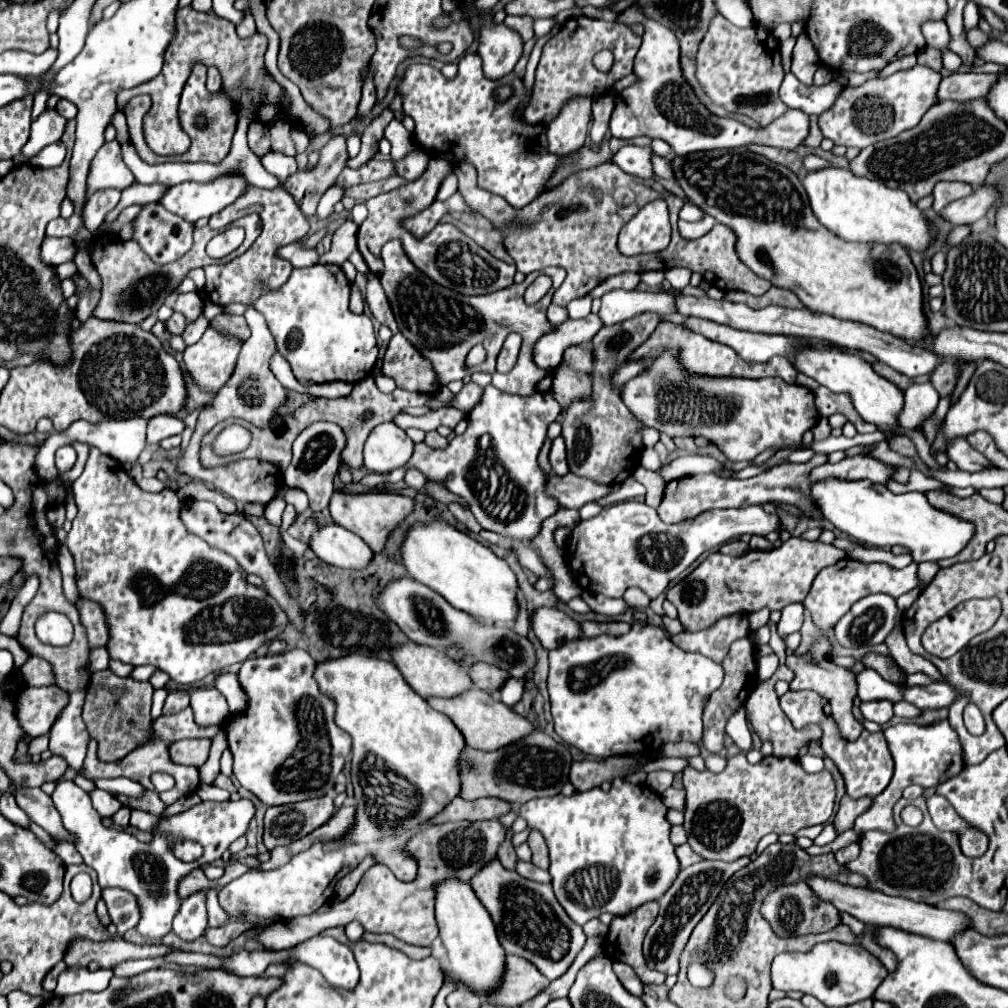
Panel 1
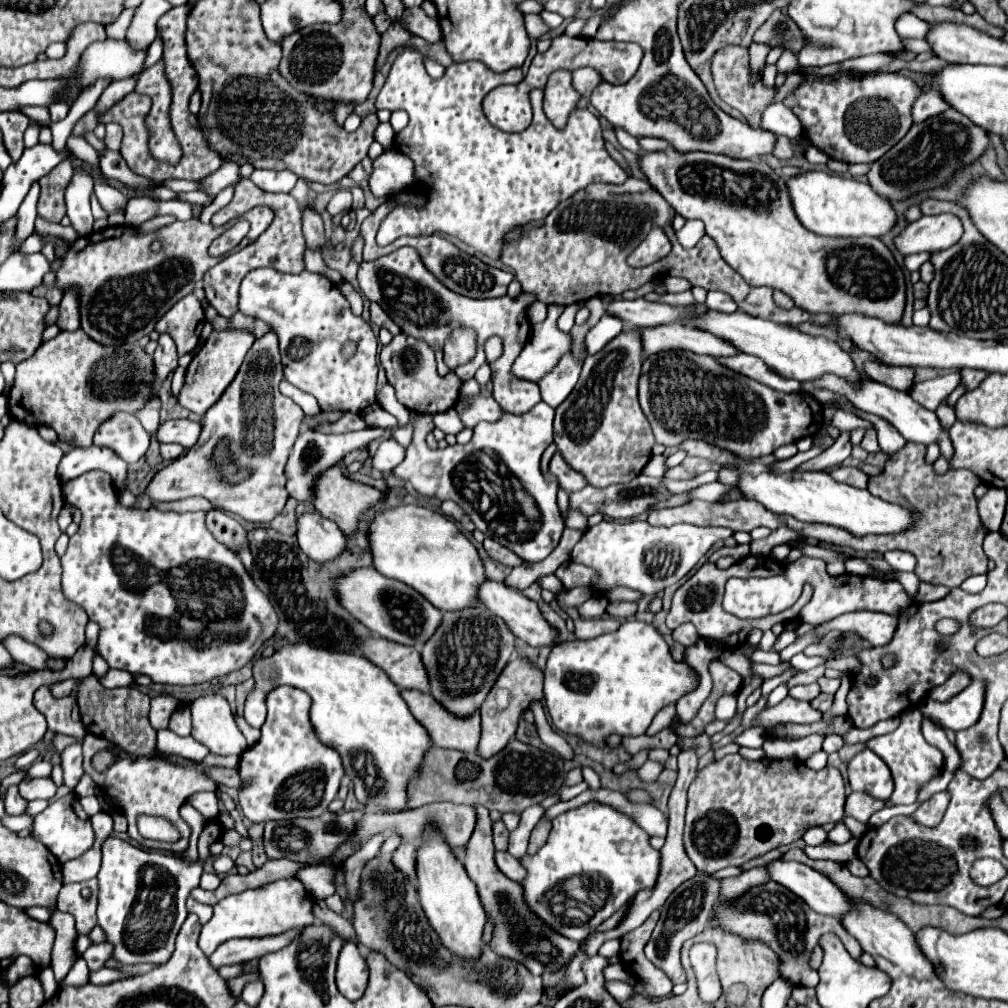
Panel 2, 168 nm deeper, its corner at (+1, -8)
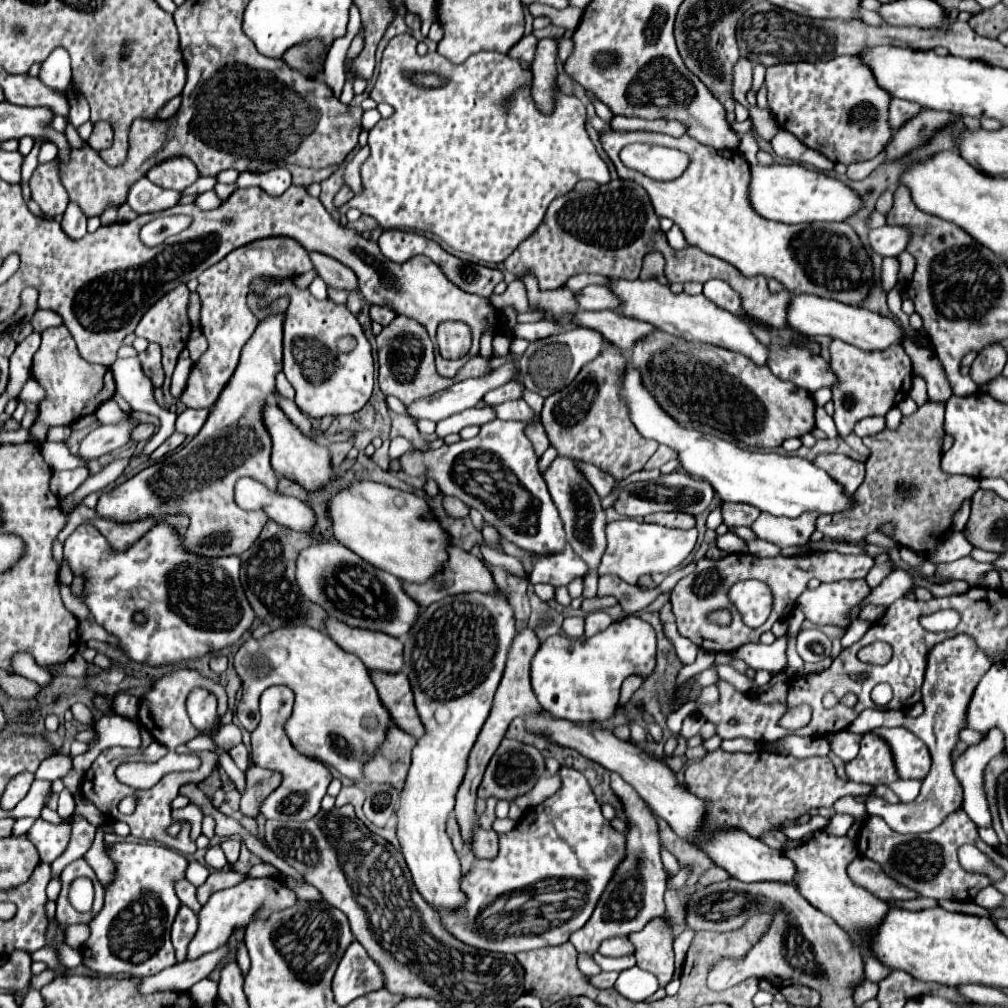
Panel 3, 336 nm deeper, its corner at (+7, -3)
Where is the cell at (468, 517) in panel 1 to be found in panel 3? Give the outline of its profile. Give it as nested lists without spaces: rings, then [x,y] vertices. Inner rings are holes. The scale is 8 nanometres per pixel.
[[[444,497],[442,499],[442,507],[452,517],[466,517],[470,513],[470,509],[460,499],[456,499],[456,497]]]

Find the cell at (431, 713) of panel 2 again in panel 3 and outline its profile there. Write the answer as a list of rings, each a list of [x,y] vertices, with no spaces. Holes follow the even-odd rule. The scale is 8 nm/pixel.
[[[372,673],[372,681],[378,689],[378,695],[382,697],[382,703],[390,709],[394,725],[420,739],[426,733],[426,729],[418,717],[408,677],[404,673],[398,675]]]

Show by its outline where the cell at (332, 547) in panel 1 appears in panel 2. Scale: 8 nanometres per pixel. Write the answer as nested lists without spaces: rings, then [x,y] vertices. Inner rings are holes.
[[[304,512],[296,518],[296,538],[302,552],[316,562],[334,560],[346,544],[336,522],[320,516],[318,512]]]

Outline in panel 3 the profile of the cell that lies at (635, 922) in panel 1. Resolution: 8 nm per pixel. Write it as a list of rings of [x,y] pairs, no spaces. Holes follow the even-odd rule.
[[[652,919],[642,931],[628,935],[630,943],[636,947],[636,965],[658,977],[660,987],[674,975],[674,953],[670,951],[670,931],[662,927],[662,919]]]

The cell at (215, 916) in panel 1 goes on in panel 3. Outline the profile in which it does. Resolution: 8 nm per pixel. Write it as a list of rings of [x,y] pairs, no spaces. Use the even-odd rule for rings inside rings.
[[[182,881],[182,883],[178,883],[176,895],[178,895],[178,899],[180,899],[186,907],[190,907],[194,913],[200,911],[200,903],[196,901],[196,887],[194,887],[190,881]]]

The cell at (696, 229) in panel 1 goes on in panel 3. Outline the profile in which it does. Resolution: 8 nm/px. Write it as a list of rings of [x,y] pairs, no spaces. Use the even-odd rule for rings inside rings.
[[[674,225],[668,233],[666,233],[666,237],[668,237],[668,243],[670,243],[670,247],[674,247],[674,249],[682,249],[682,247],[686,247],[686,239],[684,239],[684,233]]]

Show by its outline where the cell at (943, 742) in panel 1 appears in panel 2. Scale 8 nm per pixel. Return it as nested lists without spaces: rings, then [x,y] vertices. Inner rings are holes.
[[[910,708],[904,714],[900,714],[900,726],[890,734],[870,738],[866,742],[866,748],[876,752],[890,768],[890,772],[894,776],[894,784],[896,784],[894,794],[890,798],[894,804],[912,804],[912,802],[916,802],[920,786],[942,772],[944,756],[936,746],[928,744],[926,738],[922,736],[922,712],[918,708]]]

